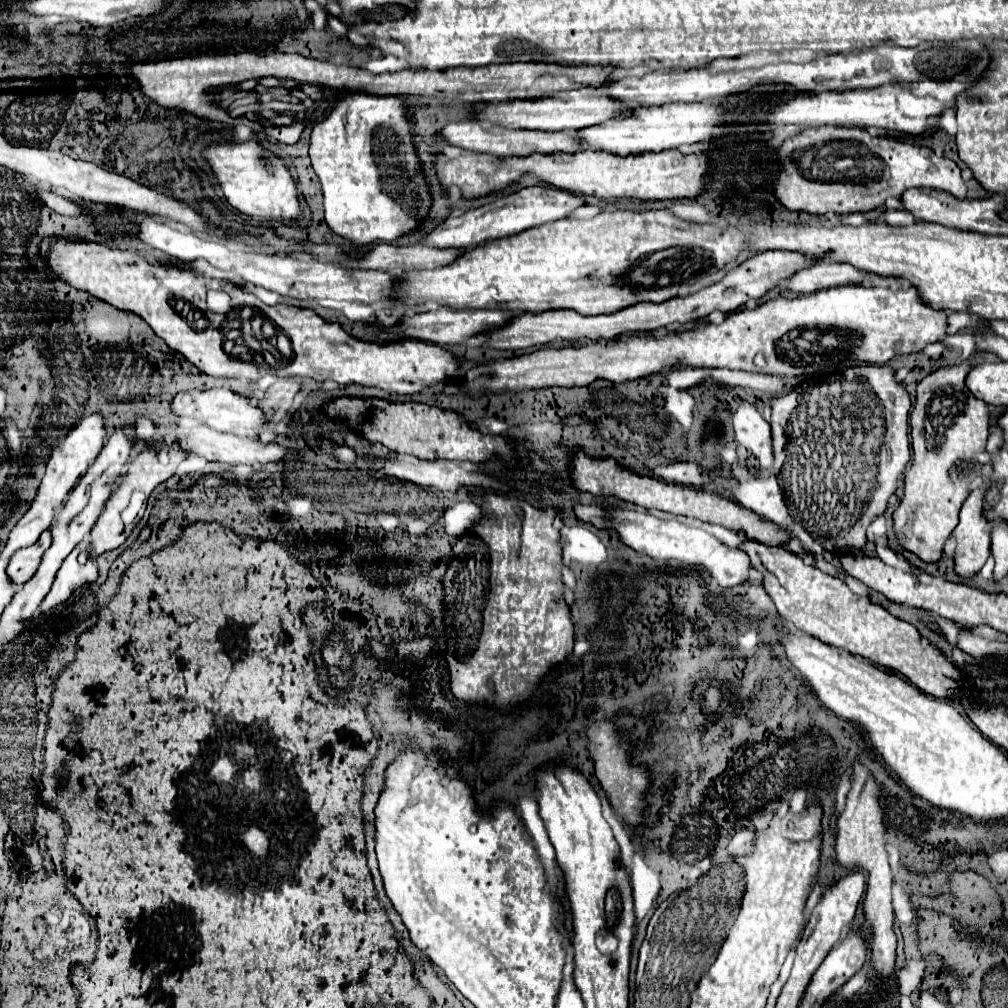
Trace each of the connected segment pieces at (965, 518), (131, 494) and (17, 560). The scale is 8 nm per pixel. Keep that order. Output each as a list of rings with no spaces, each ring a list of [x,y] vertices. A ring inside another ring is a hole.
[[[983,486],[973,490],[961,512],[959,512],[959,524],[953,530],[953,538],[957,542],[955,546],[955,574],[971,580],[979,574],[983,564],[987,562],[991,550],[991,536],[985,532],[987,518],[983,514]]]
[[[161,440],[161,444],[169,446],[169,462],[165,462],[165,464],[159,462],[159,458],[157,458],[159,448],[157,446],[149,446],[149,448],[139,450],[139,454],[129,462],[129,468],[127,468],[127,472],[125,472],[119,488],[111,494],[111,498],[105,504],[103,514],[99,516],[97,524],[93,526],[89,548],[85,552],[81,552],[79,558],[77,558],[79,564],[85,564],[89,558],[97,558],[99,554],[103,554],[107,550],[113,550],[113,548],[121,546],[125,542],[125,538],[131,534],[133,526],[141,520],[145,502],[147,502],[149,494],[153,492],[153,488],[159,486],[159,484],[163,484],[165,480],[169,480],[177,472],[177,464],[187,458],[187,450],[183,450],[177,440]],[[125,516],[127,516],[127,522],[125,522]]]
[[[45,530],[45,532],[41,534],[41,538],[39,538],[33,546],[17,550],[17,552],[11,556],[9,566],[7,566],[7,576],[9,576],[9,580],[11,580],[13,584],[25,584],[25,582],[33,576],[33,572],[37,570],[37,566],[39,566],[39,562],[41,562],[41,556],[43,556],[43,552],[49,548],[49,544],[51,544],[51,532]]]

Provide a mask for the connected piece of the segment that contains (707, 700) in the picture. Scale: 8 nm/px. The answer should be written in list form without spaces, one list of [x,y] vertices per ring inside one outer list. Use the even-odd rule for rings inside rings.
[[[707,688],[705,694],[703,694],[703,706],[707,712],[711,714],[719,714],[719,708],[721,708],[721,690],[719,688]]]

